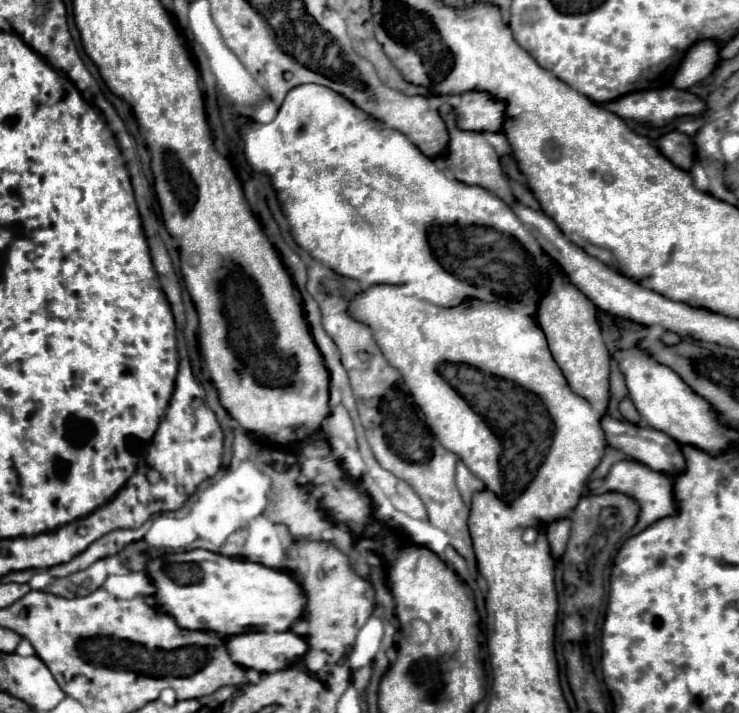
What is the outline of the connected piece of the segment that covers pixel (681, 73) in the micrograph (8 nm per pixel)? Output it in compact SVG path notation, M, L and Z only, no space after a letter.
M697 41L693 49L685 53L685 57L679 63L679 69L673 79L675 89L689 89L691 85L703 81L719 63L719 51L715 41Z

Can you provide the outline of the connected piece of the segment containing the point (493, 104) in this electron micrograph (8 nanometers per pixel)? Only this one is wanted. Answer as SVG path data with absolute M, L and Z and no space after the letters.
M469 91L461 95L461 103L453 107L455 125L467 131L499 131L505 121L505 105L487 93Z

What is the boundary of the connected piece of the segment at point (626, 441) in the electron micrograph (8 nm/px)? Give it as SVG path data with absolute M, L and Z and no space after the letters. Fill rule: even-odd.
M603 417L601 427L605 431L605 441L609 447L613 449L621 449L627 457L645 463L647 467L659 471L659 473L667 473L667 475L675 475L683 469L685 461L683 461L683 453L681 453L681 445L671 439L667 433L651 429L651 427L643 427L643 425L633 425L633 423L623 423L623 421L615 421L611 417Z

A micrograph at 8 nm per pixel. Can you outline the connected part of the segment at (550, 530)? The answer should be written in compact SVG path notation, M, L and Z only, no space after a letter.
M557 519L557 521L549 523L547 529L545 529L549 547L553 549L555 559L559 559L565 553L565 545L567 545L567 539L569 539L569 527L571 527L569 519Z

